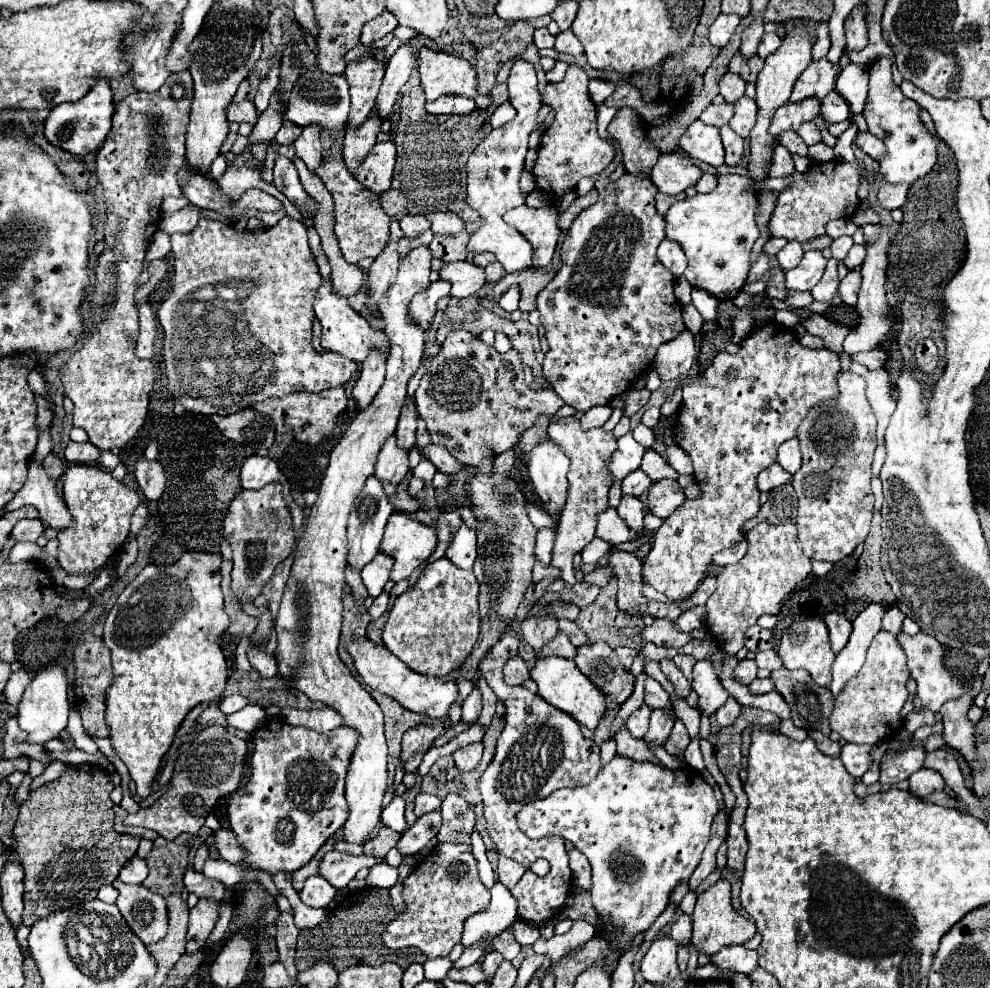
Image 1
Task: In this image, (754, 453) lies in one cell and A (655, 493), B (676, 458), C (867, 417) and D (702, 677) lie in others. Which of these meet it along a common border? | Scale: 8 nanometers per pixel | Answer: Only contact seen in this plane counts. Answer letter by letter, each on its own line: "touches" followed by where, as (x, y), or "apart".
A: touches (676, 509)
B: touches (688, 455)
C: touches (820, 402)
D: apart

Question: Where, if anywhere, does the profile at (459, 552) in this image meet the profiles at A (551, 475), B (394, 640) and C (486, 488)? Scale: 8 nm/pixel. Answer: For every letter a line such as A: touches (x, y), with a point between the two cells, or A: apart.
A: apart
B: touches (456, 565)
C: touches (476, 549)

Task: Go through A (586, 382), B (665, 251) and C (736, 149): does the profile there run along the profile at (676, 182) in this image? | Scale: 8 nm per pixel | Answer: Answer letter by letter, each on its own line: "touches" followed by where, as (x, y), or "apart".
A: touches (654, 184)
B: apart
C: apart

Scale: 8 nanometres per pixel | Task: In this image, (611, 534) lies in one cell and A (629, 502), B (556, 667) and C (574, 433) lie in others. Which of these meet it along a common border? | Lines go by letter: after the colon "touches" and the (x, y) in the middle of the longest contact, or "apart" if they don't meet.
A: touches (625, 523)
B: apart
C: touches (596, 519)

